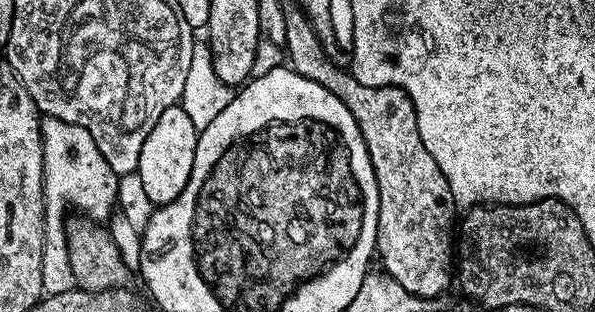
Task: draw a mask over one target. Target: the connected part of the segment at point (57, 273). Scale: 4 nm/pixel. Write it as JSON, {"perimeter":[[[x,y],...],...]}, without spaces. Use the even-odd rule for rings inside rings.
{"perimeter":[[[41,117],[40,131],[44,137],[44,247],[42,248],[42,284],[44,294],[57,294],[73,289],[74,283],[71,274],[70,256],[67,254],[67,232],[65,230],[66,215],[68,209],[79,212],[86,219],[102,220],[109,218],[106,229],[124,264],[130,272],[139,271],[141,264],[141,240],[142,236],[134,231],[127,217],[117,208],[116,197],[118,196],[118,175],[106,164],[102,152],[98,152],[98,146],[94,144],[94,138],[86,128],[78,128],[78,124],[66,124],[66,120],[57,118]]]}

